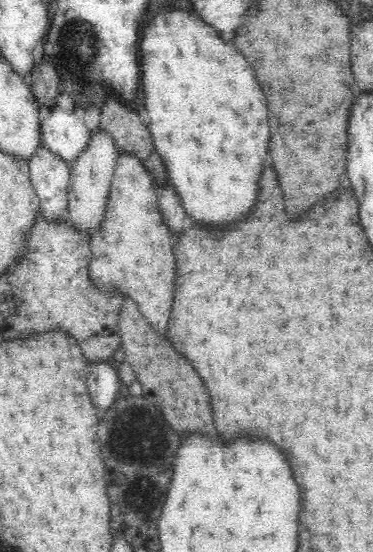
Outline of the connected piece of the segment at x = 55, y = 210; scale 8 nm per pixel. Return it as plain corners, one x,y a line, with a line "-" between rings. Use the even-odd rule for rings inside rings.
39,146
28,161
30,182
40,201
38,215
55,222
69,221
68,191
71,168
61,157

